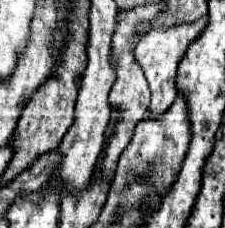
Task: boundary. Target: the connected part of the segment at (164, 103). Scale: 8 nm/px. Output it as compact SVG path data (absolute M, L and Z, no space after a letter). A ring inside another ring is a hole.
M202 16L196 22L184 22L184 24L176 24L176 26L170 26L170 28L154 26L138 40L134 54L136 54L138 64L144 68L146 80L148 80L150 90L152 90L152 100L150 100L152 114L164 112L164 108L168 108L168 104L172 104L172 100L176 98L176 92L178 92L178 88L176 88L178 62L182 60L188 44L204 30L206 22L208 22L208 16Z

